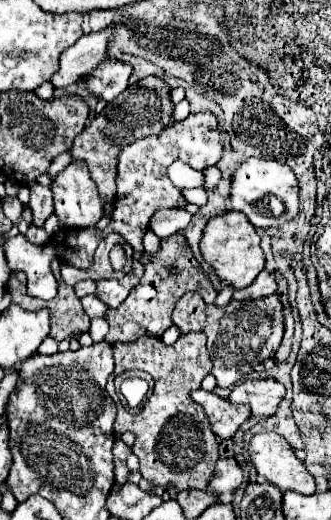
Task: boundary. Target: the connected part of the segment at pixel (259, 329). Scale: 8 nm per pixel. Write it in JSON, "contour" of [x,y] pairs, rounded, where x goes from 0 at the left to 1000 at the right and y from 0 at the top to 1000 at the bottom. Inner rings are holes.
{"contour":[[[580,560],[556,563],[532,579],[532,594],[520,602],[526,625],[544,629],[544,640],[562,637],[610,637],[628,648],[628,679],[640,687],[640,721],[653,725],[659,744],[701,744],[725,737],[773,702],[798,698],[804,690],[828,687],[834,671],[846,667],[858,644],[858,590],[846,571],[810,567],[798,575],[761,579],[695,579],[677,590],[616,583],[610,567]]]}

